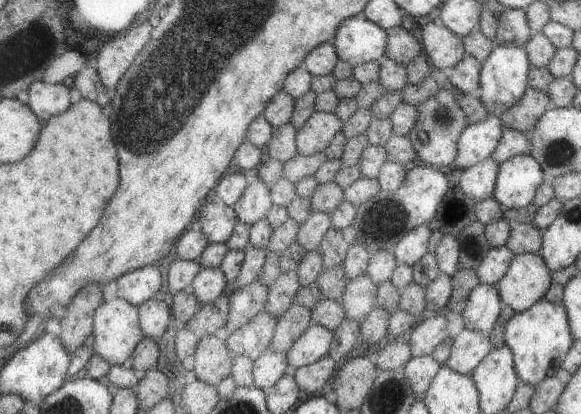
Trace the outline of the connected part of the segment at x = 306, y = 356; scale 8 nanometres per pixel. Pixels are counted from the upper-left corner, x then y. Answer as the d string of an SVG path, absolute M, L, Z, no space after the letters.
M310 324L284 353L288 370L294 371L322 358L328 352L331 340L332 331L317 324Z

